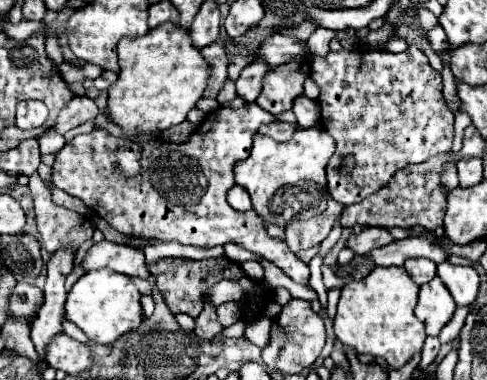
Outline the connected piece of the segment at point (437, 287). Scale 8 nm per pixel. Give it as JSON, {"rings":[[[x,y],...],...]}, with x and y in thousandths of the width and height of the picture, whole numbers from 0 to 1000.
{"rings":[[[889,732],[889,742],[864,753],[860,768],[860,800],[852,816],[852,832],[873,853],[877,884],[897,884],[910,858],[930,837],[938,800],[930,795],[930,779],[906,742],[906,732]]]}

